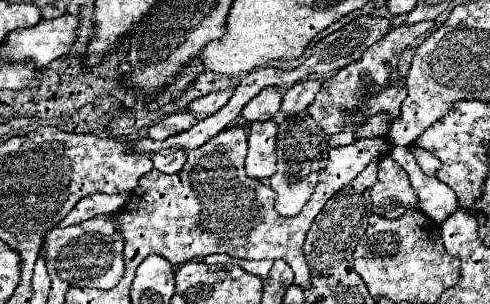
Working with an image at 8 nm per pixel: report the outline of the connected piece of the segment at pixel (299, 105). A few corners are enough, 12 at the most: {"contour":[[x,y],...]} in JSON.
{"contour":[[322,81],[296,83],[284,93],[282,115],[304,111]]}

